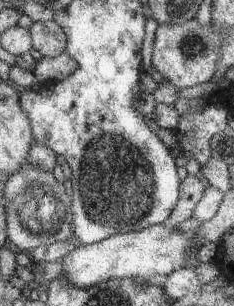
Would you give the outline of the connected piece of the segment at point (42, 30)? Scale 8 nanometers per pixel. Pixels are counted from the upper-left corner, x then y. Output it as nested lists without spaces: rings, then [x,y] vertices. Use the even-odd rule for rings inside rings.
[[[53,20],[34,22],[28,29],[32,48],[42,57],[57,57],[68,49],[68,36]]]

